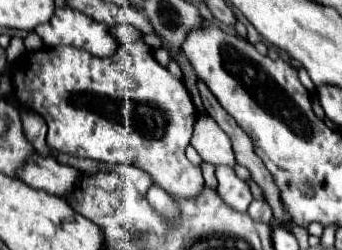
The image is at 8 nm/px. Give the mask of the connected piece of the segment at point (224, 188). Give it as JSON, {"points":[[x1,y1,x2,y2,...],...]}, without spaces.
{"points":[[219,165,215,173,217,173,217,181,219,181,217,193,221,195,221,199,235,211,247,211,249,203,253,201,249,185,243,179,239,179,231,167]]}

